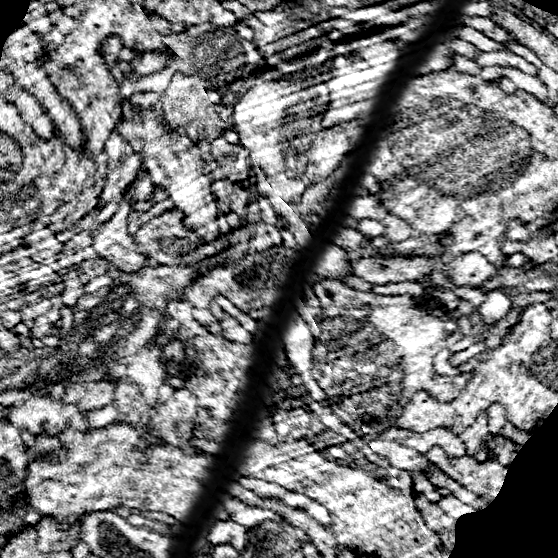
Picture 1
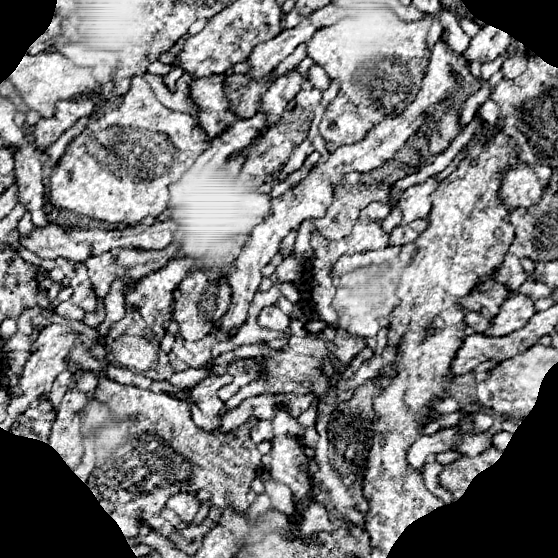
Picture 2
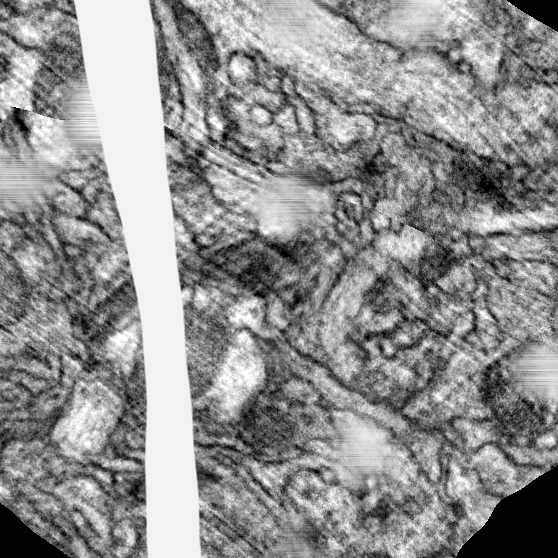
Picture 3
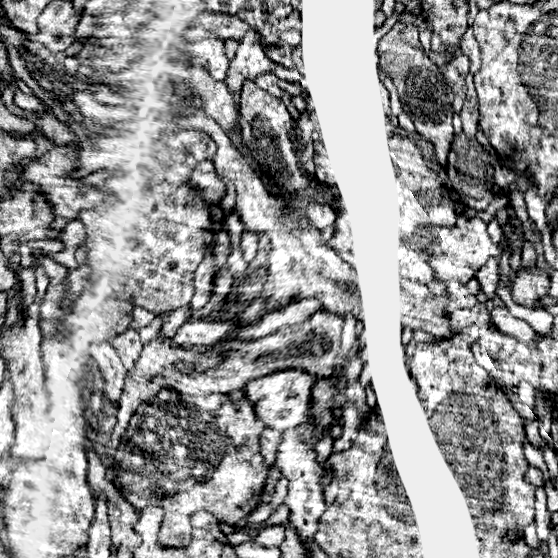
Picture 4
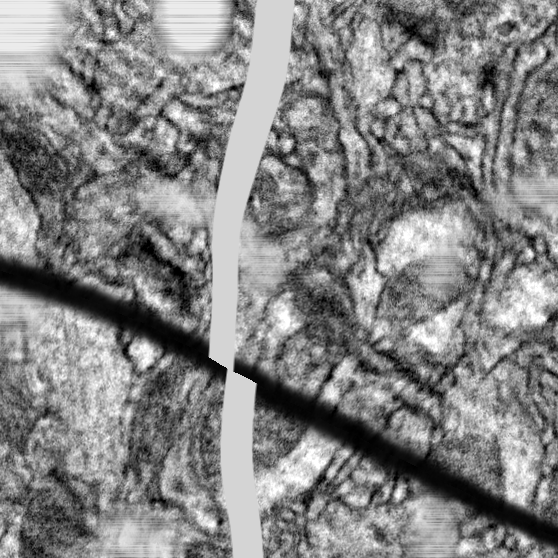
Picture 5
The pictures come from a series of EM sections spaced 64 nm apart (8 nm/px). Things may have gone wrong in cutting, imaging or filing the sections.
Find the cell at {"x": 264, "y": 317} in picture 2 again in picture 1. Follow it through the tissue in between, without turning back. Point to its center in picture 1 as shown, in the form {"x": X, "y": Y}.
{"x": 208, "y": 321}

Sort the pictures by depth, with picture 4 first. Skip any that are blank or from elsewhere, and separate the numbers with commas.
4, 1, 3, 5, 2

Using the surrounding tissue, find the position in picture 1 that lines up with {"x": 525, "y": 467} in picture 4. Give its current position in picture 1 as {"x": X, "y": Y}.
{"x": 499, "y": 96}

